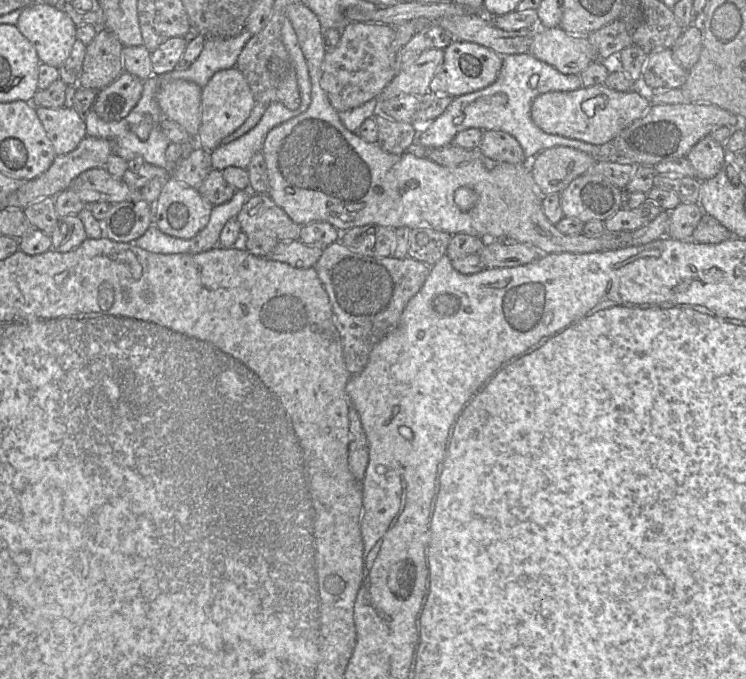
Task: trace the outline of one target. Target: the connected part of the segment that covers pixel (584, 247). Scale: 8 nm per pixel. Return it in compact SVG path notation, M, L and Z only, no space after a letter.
M302 2L290 4L285 14L292 23L308 65L311 103L302 114L271 129L261 152L268 173L268 196L294 223L304 226L313 222L327 222L342 231L365 225L393 229L431 228L450 235L464 233L482 240L523 243L541 254L585 254L609 250L608 240L617 234L605 231L594 237L565 235L547 219L542 208L542 195L537 191L531 175L531 160L515 165L496 163L479 156L465 165L447 168L409 151L400 155L387 153L377 142L367 142L358 133L349 131L321 87L326 50L323 44L324 30L318 17Z

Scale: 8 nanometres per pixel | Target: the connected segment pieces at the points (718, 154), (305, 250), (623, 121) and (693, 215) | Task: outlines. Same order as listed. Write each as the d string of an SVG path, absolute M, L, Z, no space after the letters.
M711 135L701 139L686 155L695 170L695 177L701 182L715 177L728 163L724 144L715 141Z
M299 240L279 241L266 259L287 263L298 269L313 267L322 255L324 247L307 245Z
M594 85L566 92L547 92L538 95L531 105L531 119L544 132L603 145L613 139L635 120L641 118L651 102L634 90L620 92L603 85Z
M680 203L670 212L666 236L675 240L691 239L703 213L699 203Z

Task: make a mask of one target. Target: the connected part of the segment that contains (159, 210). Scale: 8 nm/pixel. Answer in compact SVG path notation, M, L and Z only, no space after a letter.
M169 177L154 204L154 225L167 235L190 239L206 226L212 208L197 189Z

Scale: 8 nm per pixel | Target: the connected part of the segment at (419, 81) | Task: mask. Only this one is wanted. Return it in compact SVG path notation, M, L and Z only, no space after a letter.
M443 49L425 50L408 68L394 76L378 96L378 101L383 102L407 94L418 97L425 95L443 60Z

